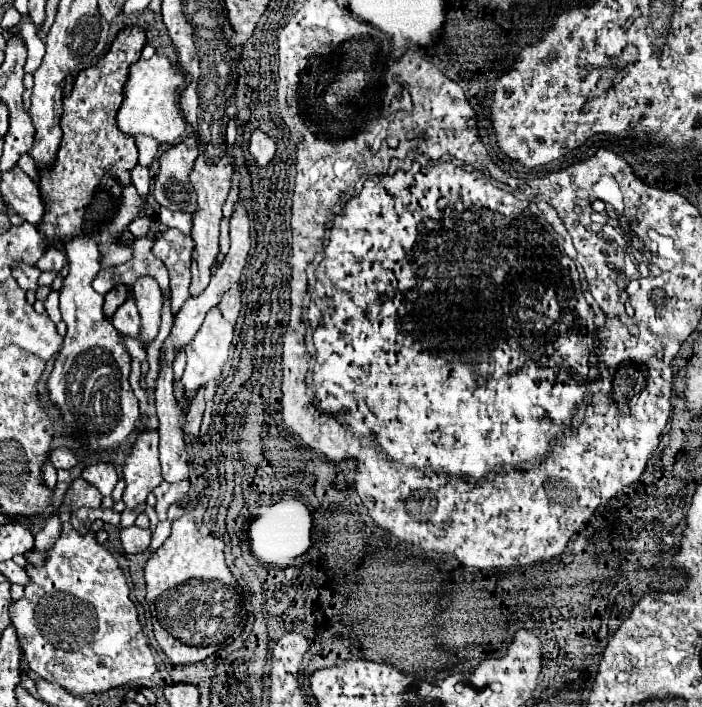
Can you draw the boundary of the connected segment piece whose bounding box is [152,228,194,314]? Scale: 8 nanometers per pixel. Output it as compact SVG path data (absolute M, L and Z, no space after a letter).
M164 230L158 232L154 238L154 256L160 258L168 272L170 272L170 306L172 314L178 312L178 308L184 304L184 300L190 298L188 284L190 284L190 260L192 260L192 248L194 242L190 236L184 236L178 230Z

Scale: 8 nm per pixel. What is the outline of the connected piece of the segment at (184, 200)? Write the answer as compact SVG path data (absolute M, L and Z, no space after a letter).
M192 136L184 138L180 144L170 146L160 156L160 172L154 182L154 198L160 206L170 210L194 212L196 192L190 186L188 174L198 156L196 140Z

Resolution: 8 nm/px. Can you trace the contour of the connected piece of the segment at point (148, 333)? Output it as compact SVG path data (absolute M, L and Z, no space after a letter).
M140 276L134 286L134 298L142 316L142 342L150 344L154 336L158 334L160 326L160 310L162 310L162 292L158 288L158 282L152 276Z

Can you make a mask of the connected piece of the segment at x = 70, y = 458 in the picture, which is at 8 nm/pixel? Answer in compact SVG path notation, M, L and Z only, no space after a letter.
M56 448L56 450L52 450L50 456L48 456L48 460L50 460L52 466L76 466L78 464L76 456L68 448Z

